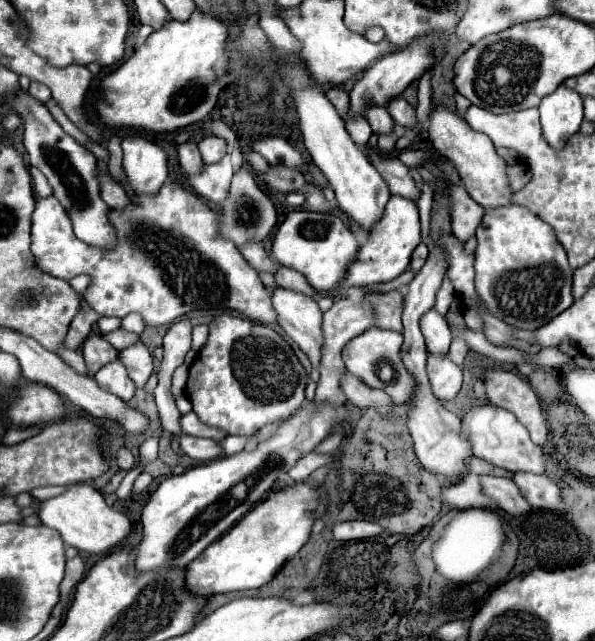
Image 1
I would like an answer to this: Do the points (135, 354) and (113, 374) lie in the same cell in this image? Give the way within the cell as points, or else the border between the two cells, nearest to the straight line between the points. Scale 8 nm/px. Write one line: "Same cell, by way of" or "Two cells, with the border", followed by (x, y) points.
Two cells, with the border (117, 358), (120, 360), (120, 363), (122, 363), (122, 365), (125, 367), (125, 370), (128, 372), (129, 378), (132, 379), (137, 388)

